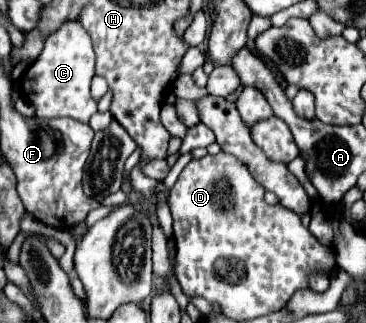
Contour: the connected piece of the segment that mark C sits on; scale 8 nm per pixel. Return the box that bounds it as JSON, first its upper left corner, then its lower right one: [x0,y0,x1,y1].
[21,20,97,122]

